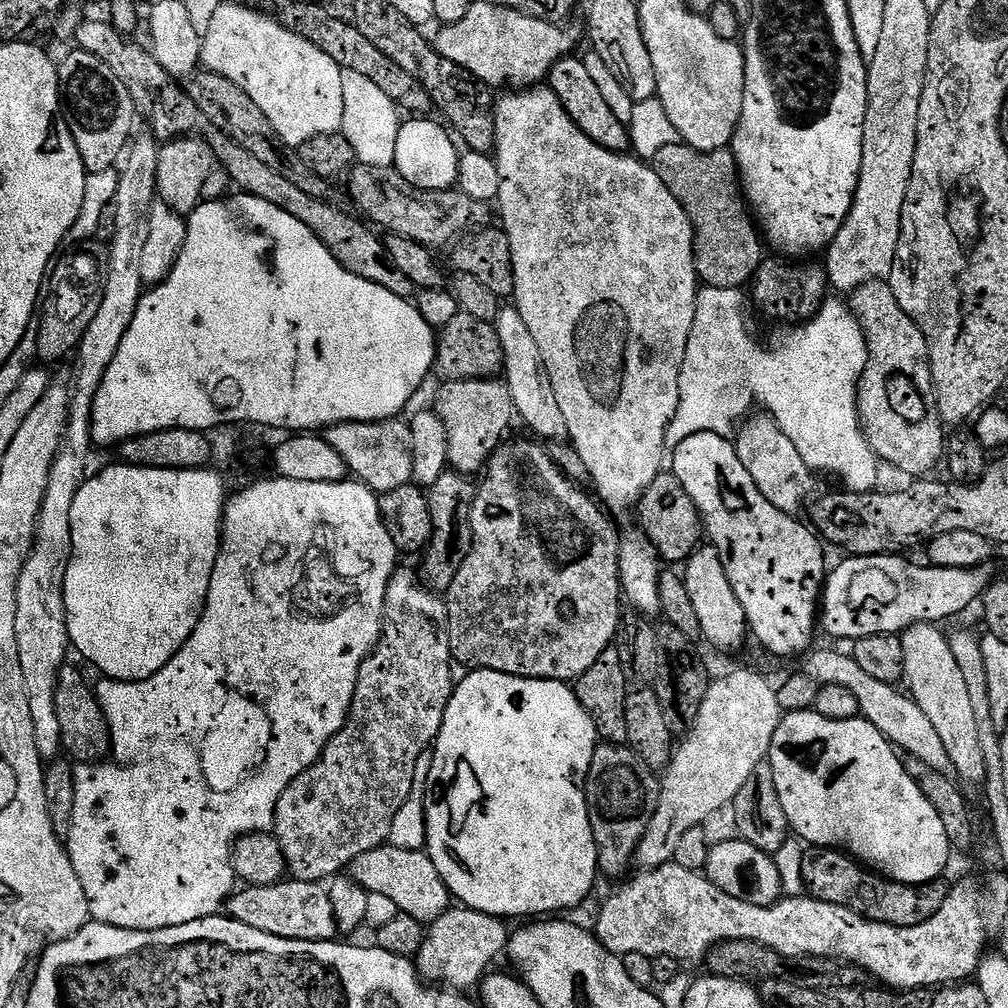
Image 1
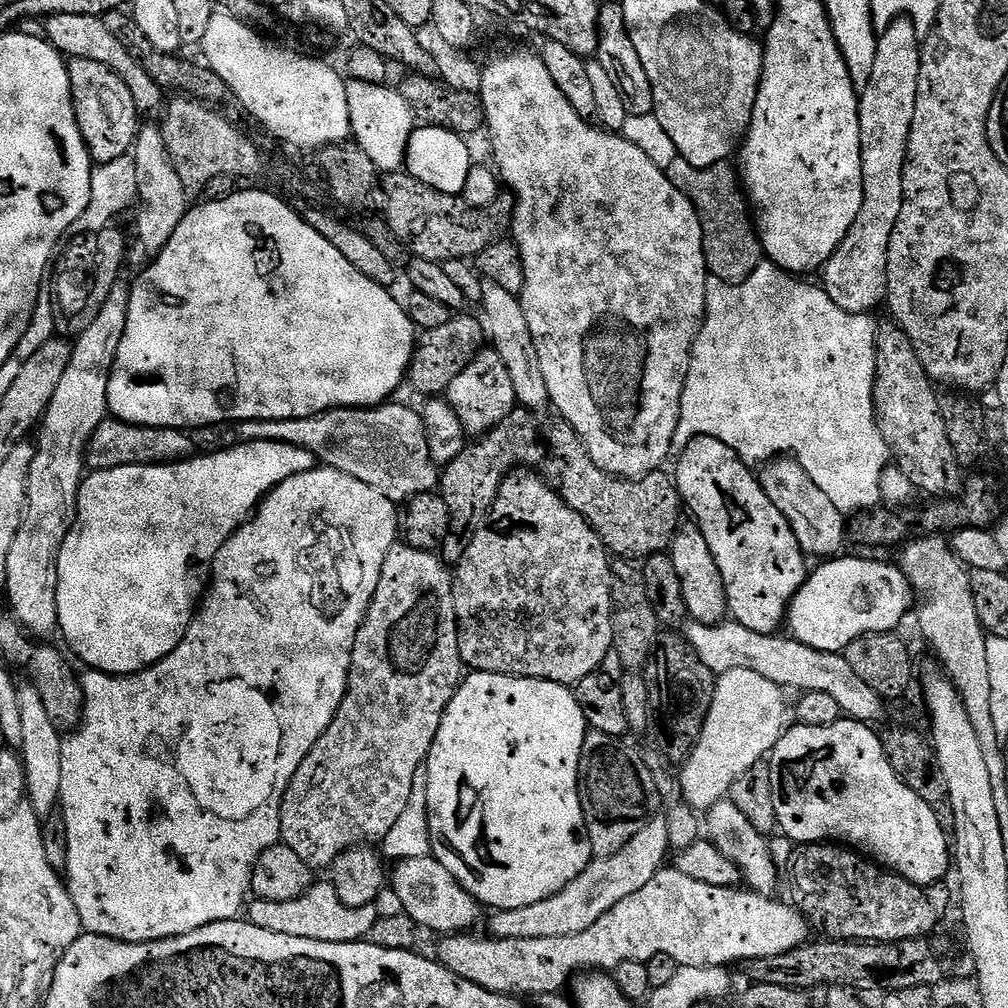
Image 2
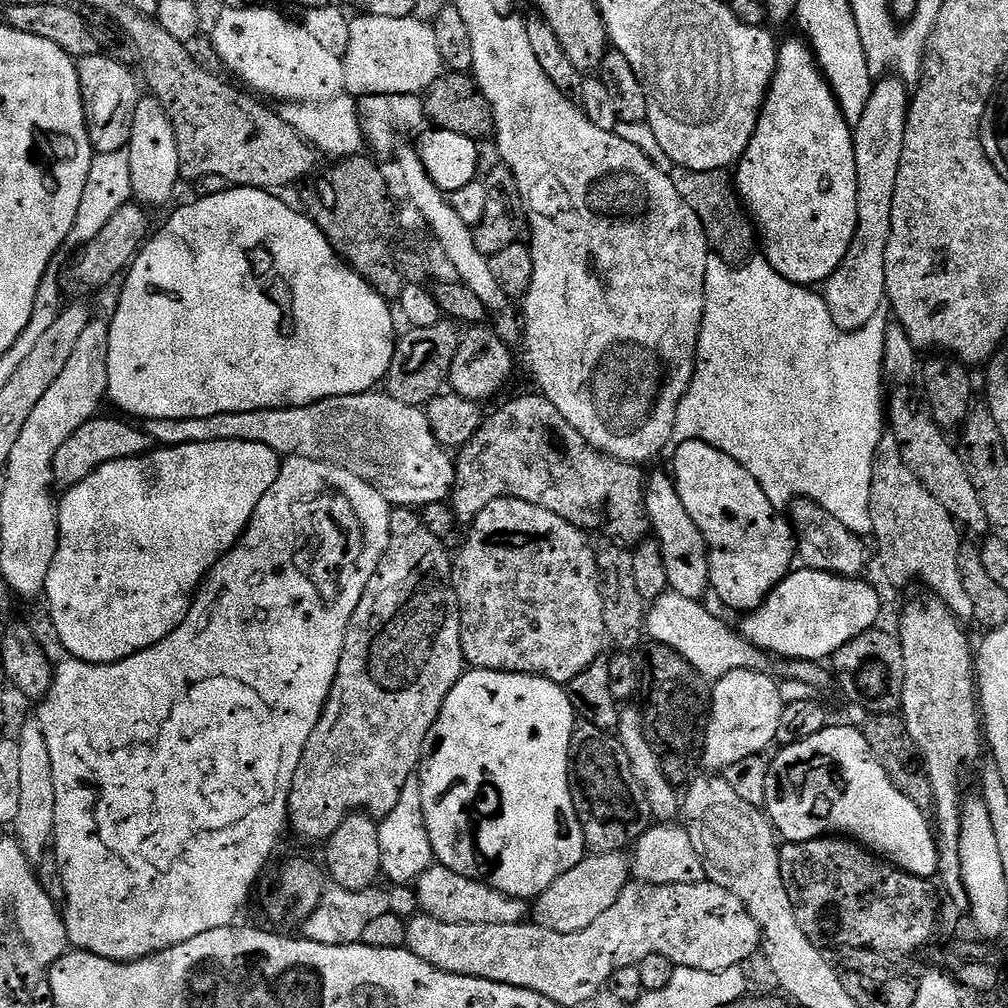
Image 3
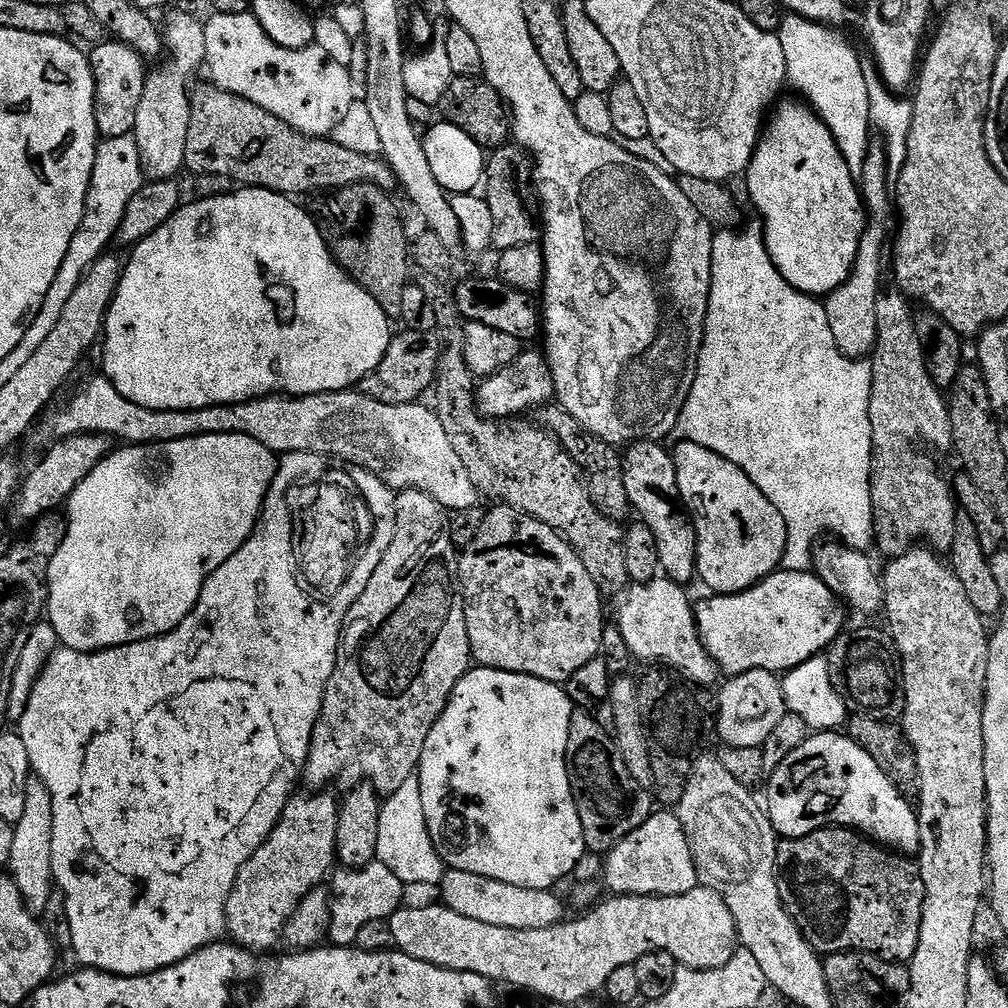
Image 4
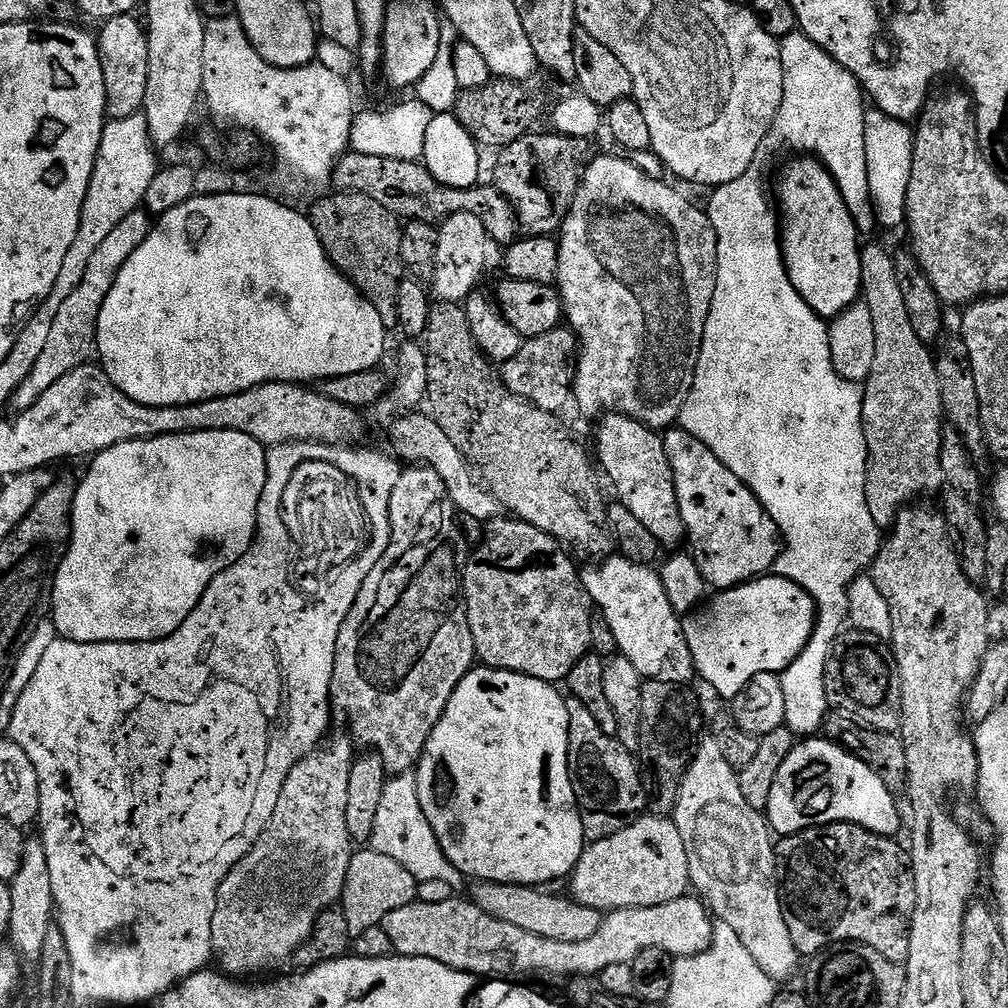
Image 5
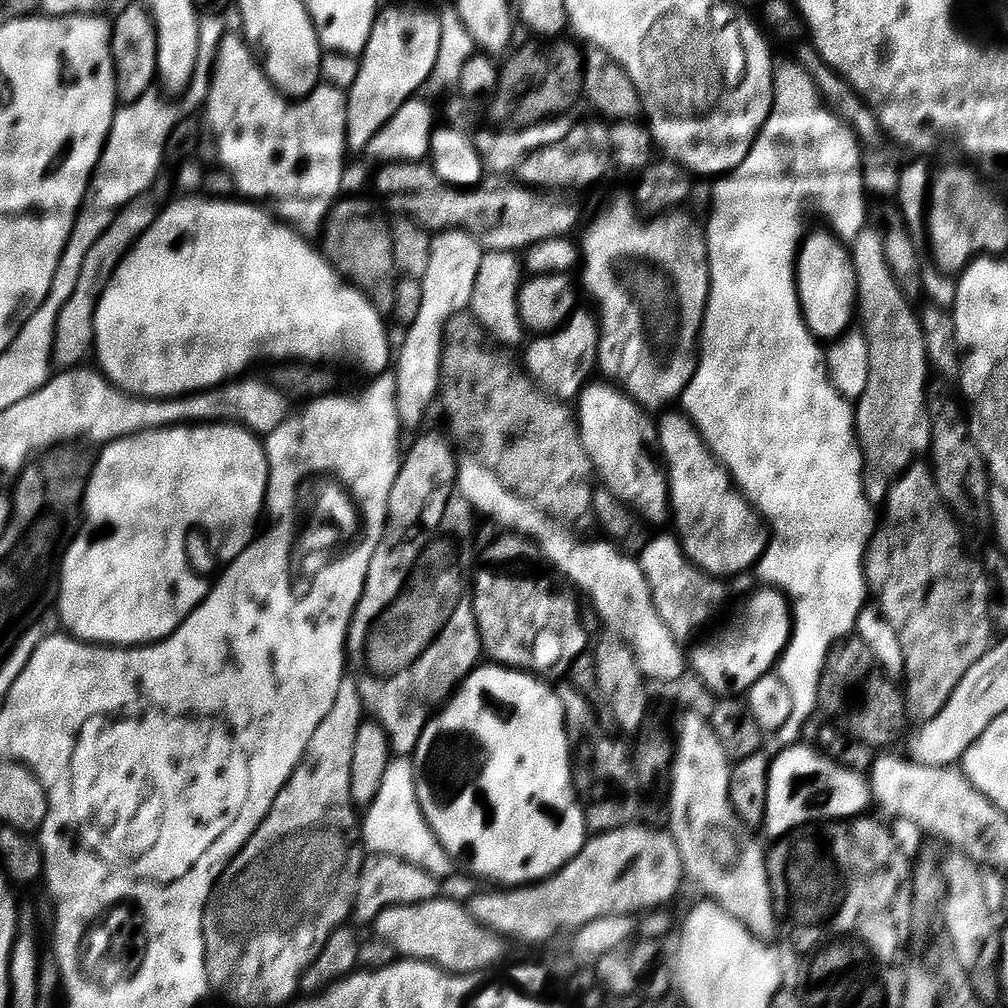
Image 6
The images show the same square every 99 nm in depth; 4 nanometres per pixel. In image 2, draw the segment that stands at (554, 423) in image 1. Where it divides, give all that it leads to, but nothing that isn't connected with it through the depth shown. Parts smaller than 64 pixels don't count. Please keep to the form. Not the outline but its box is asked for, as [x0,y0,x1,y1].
[478,279,550,410]

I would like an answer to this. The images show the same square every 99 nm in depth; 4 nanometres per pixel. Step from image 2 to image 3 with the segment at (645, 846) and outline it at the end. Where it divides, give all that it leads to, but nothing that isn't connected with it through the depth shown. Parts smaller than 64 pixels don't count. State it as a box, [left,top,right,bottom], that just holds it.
[530,852,633,934]

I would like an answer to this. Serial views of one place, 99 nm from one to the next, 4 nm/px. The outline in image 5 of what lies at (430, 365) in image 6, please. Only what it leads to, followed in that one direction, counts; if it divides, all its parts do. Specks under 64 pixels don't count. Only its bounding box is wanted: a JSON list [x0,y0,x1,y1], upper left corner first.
[431,212,501,304]

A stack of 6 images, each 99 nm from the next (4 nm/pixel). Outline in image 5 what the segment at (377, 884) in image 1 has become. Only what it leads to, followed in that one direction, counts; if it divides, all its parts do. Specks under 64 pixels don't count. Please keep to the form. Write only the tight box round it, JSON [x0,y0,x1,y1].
[470,880,601,942]

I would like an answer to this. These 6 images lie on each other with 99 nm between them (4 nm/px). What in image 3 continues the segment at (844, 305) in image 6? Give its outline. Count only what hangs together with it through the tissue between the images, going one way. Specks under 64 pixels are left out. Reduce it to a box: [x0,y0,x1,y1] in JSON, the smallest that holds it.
[734,40,858,286]

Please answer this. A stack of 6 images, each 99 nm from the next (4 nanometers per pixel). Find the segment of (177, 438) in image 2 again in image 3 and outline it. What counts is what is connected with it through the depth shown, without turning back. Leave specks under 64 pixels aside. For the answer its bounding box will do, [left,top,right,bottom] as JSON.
[52,414,154,490]

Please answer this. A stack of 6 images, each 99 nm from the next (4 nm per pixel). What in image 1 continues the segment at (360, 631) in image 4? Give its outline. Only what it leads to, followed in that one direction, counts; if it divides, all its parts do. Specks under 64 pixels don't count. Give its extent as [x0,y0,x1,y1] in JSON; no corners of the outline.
[274,566,454,882]

